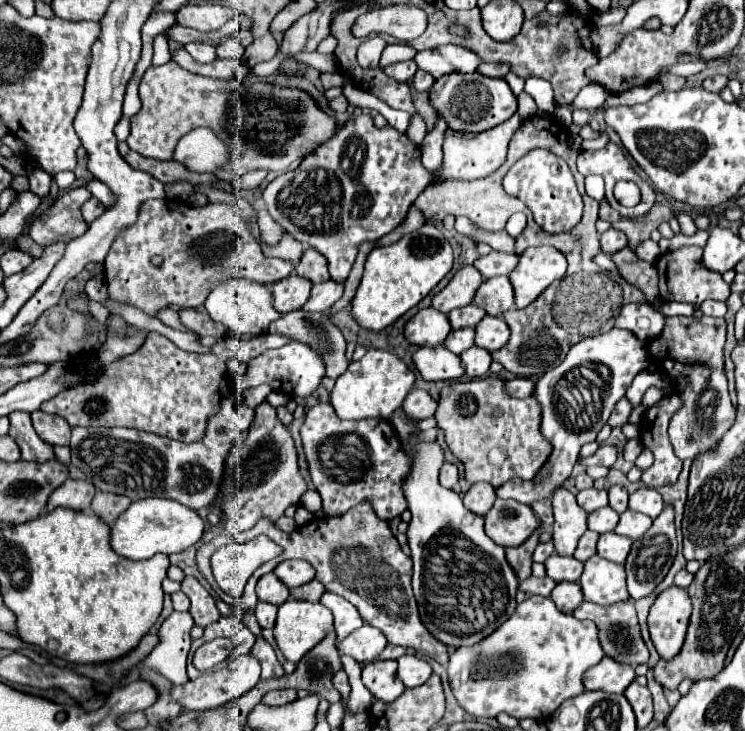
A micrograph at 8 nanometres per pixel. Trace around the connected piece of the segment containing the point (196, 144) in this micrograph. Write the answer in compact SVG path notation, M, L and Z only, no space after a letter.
M194 128L178 140L174 150L174 160L194 172L216 172L224 168L230 158L230 146L226 146L210 128Z

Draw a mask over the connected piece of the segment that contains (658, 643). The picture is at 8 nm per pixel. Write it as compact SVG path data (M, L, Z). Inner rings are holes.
M670 586L656 596L648 614L648 630L660 658L674 658L680 652L690 612L692 602L684 588Z

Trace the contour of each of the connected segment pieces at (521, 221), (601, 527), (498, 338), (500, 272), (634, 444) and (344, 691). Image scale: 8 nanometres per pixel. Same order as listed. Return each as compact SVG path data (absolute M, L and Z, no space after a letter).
M512 214L510 220L508 220L508 224L506 224L506 232L512 238L516 238L524 230L524 226L526 226L526 214Z
M598 508L588 514L588 530L594 530L598 534L614 530L618 524L618 514L612 508Z
M484 316L484 320L480 320L480 324L476 326L476 346L488 352L502 348L508 342L508 336L510 336L510 330L504 318Z
M490 252L488 256L480 256L474 266L484 278L494 278L494 276L508 276L514 266L518 264L516 254L504 254L504 252Z
M632 438L632 440L628 440L626 444L624 444L624 448L622 448L622 456L624 456L624 460L628 460L628 462L634 462L636 458L638 458L638 454L642 452L642 442L640 442L640 438Z
M340 670L334 676L334 688L340 692L340 702L348 702L348 698L350 698L350 682L348 682L348 674L344 670Z

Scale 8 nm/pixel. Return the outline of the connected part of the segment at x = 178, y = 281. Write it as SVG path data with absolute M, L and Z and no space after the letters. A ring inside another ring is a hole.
M170 198L146 200L140 206L138 222L118 234L104 260L110 300L136 306L148 316L156 316L170 304L196 308L204 304L216 286L230 278L274 284L290 276L292 270L292 262L266 258L262 254L260 244L242 220L238 208L224 202L196 208ZM154 256L162 256L160 266L152 264Z

